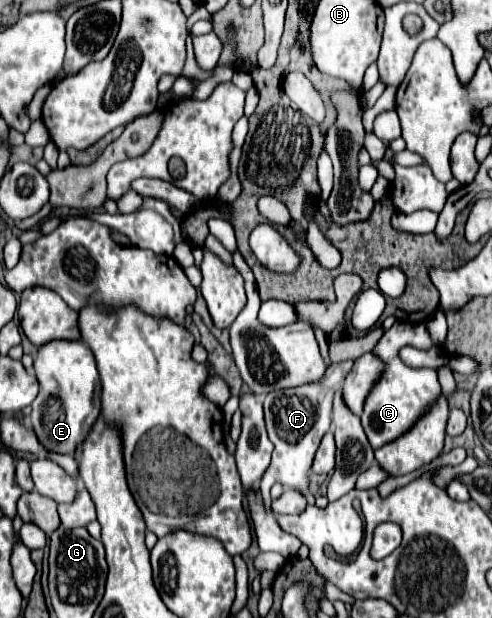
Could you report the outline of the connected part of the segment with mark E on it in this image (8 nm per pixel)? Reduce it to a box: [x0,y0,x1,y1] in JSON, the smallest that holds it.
[30,341,98,455]

